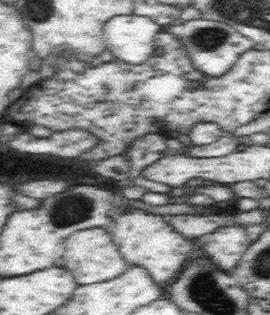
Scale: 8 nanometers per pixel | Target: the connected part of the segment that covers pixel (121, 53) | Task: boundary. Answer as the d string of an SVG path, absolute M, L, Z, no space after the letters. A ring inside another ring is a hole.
M115 16L104 24L103 43L114 59L139 65L154 55L159 32L161 26L143 16Z

